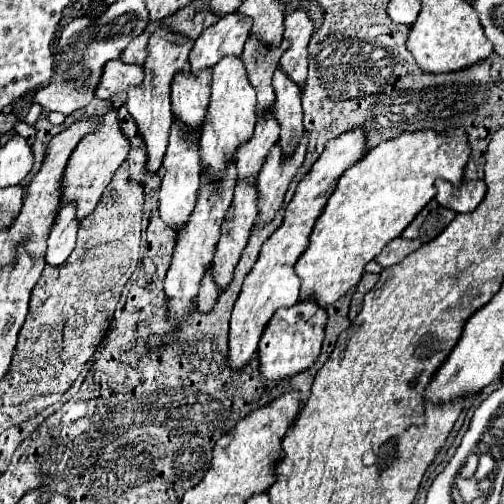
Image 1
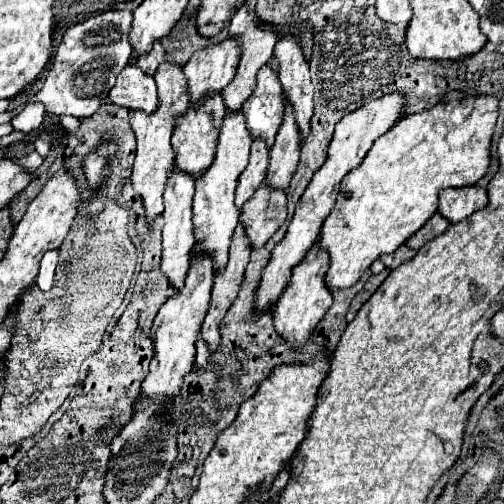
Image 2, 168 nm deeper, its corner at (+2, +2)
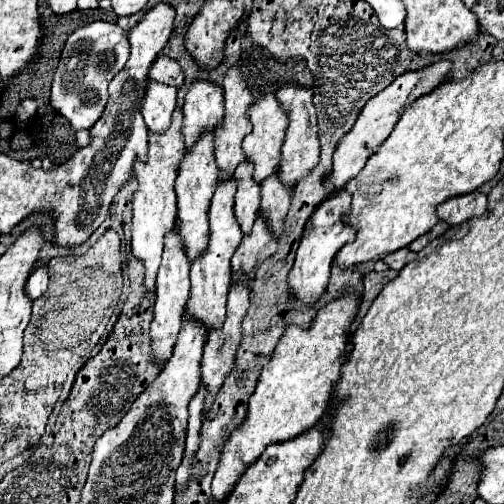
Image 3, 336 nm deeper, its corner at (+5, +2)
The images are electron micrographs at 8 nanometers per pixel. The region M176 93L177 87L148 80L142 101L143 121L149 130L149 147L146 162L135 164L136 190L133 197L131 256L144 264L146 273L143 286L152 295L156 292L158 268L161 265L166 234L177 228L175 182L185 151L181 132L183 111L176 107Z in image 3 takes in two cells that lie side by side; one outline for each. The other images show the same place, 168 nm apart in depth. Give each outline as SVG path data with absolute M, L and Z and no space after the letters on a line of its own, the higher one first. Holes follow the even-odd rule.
M147 81L142 101L143 121L151 133L164 133L170 128L172 114L176 110L178 88Z
M177 109L172 114L170 128L164 133L149 132L147 160L135 164L136 182L133 197L133 220L131 256L144 264L146 271L143 286L152 295L156 292L156 281L162 253L165 247L166 234L177 228L177 195L175 182L182 158L184 158L184 141L181 132L183 111Z

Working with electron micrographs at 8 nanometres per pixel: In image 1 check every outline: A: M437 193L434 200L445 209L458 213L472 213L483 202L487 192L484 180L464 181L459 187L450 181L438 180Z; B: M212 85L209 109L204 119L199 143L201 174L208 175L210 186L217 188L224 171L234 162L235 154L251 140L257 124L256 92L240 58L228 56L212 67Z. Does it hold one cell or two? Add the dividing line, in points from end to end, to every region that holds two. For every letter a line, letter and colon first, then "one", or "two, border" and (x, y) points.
A: one
B: one

